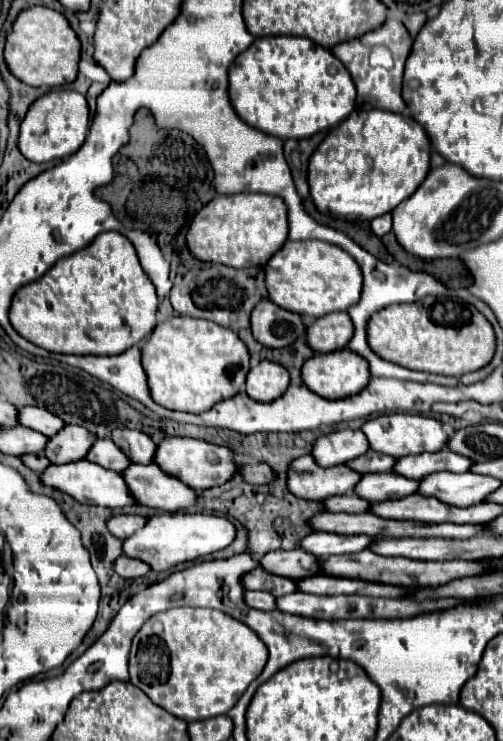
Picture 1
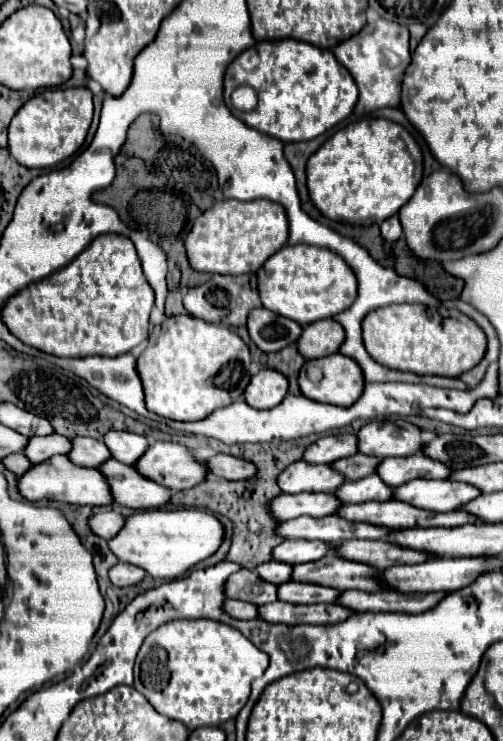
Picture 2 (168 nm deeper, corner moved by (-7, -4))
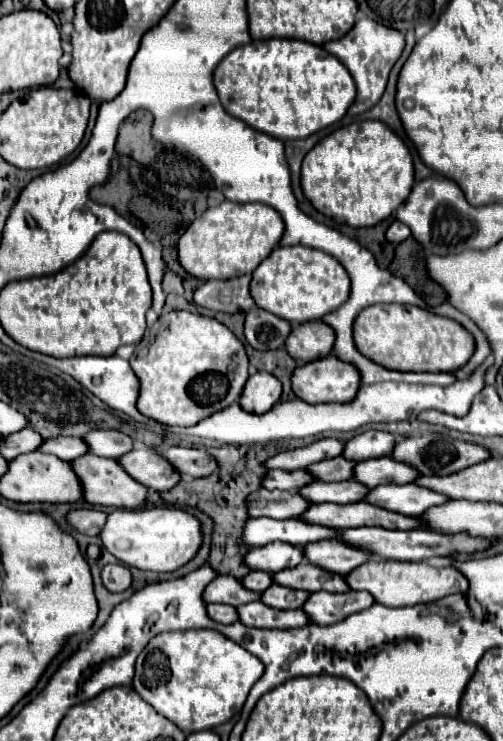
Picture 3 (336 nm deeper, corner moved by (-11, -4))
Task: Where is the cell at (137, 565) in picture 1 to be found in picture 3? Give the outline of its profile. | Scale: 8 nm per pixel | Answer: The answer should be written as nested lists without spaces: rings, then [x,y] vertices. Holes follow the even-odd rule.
[[[107,565],[107,567],[103,569],[101,577],[103,577],[105,587],[107,587],[111,593],[125,591],[125,589],[129,589],[129,585],[131,585],[131,571],[129,571],[129,567],[125,567],[125,565]]]

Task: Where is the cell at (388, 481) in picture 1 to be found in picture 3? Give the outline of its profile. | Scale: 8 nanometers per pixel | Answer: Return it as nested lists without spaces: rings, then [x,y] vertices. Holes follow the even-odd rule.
[[[351,479],[343,483],[323,483],[315,481],[315,485],[307,485],[307,489],[299,489],[305,497],[311,497],[313,503],[355,503],[363,501],[371,489],[363,483]]]

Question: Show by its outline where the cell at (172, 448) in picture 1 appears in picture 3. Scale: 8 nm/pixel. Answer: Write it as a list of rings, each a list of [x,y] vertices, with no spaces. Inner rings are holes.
[[[151,447],[133,449],[127,457],[121,457],[119,463],[127,469],[127,473],[131,473],[131,477],[153,491],[169,491],[181,481],[181,473],[155,449],[151,451]]]

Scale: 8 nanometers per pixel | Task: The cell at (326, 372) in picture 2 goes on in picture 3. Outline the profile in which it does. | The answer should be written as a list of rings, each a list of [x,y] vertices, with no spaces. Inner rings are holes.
[[[335,355],[303,363],[293,373],[293,393],[307,403],[347,403],[359,387],[359,369]]]

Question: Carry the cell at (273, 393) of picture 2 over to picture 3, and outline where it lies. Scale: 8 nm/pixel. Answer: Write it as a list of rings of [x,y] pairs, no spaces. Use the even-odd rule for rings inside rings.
[[[259,371],[249,377],[239,403],[249,413],[265,413],[281,399],[281,393],[283,387],[279,379],[267,371]]]

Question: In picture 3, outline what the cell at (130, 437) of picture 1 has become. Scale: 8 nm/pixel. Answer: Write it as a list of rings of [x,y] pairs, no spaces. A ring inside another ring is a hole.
[[[91,431],[85,441],[91,445],[91,453],[99,457],[119,459],[133,449],[133,439],[121,431]]]

